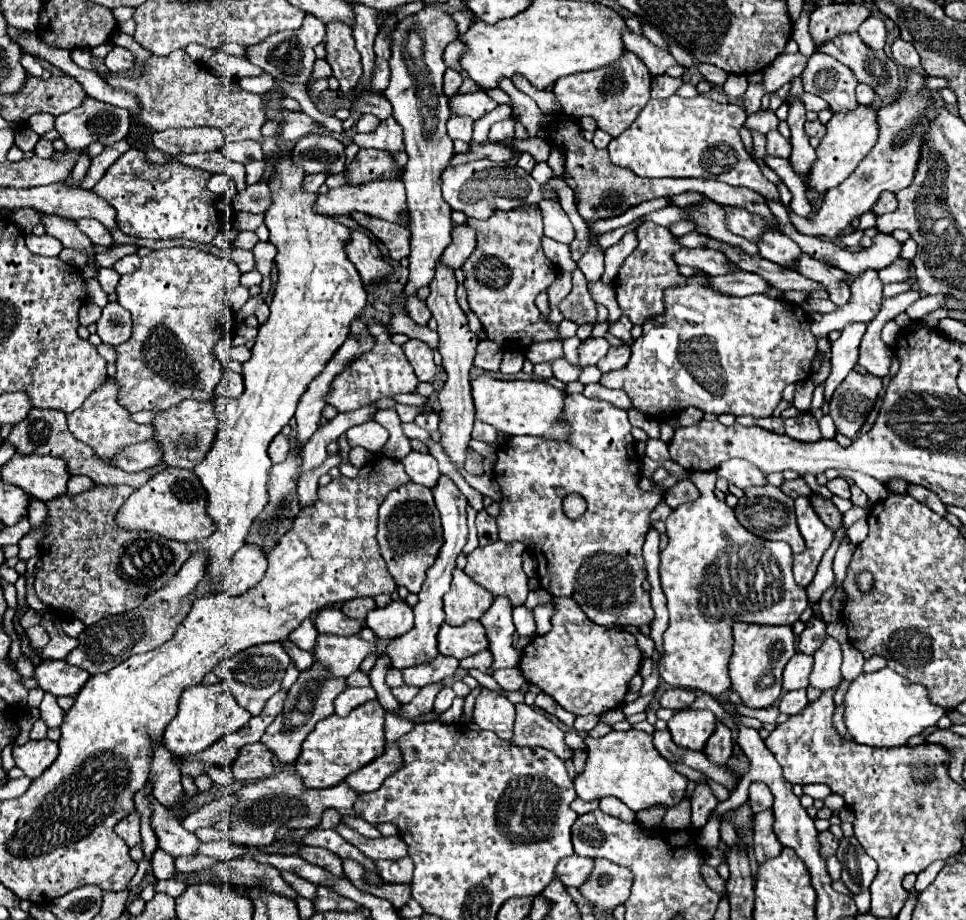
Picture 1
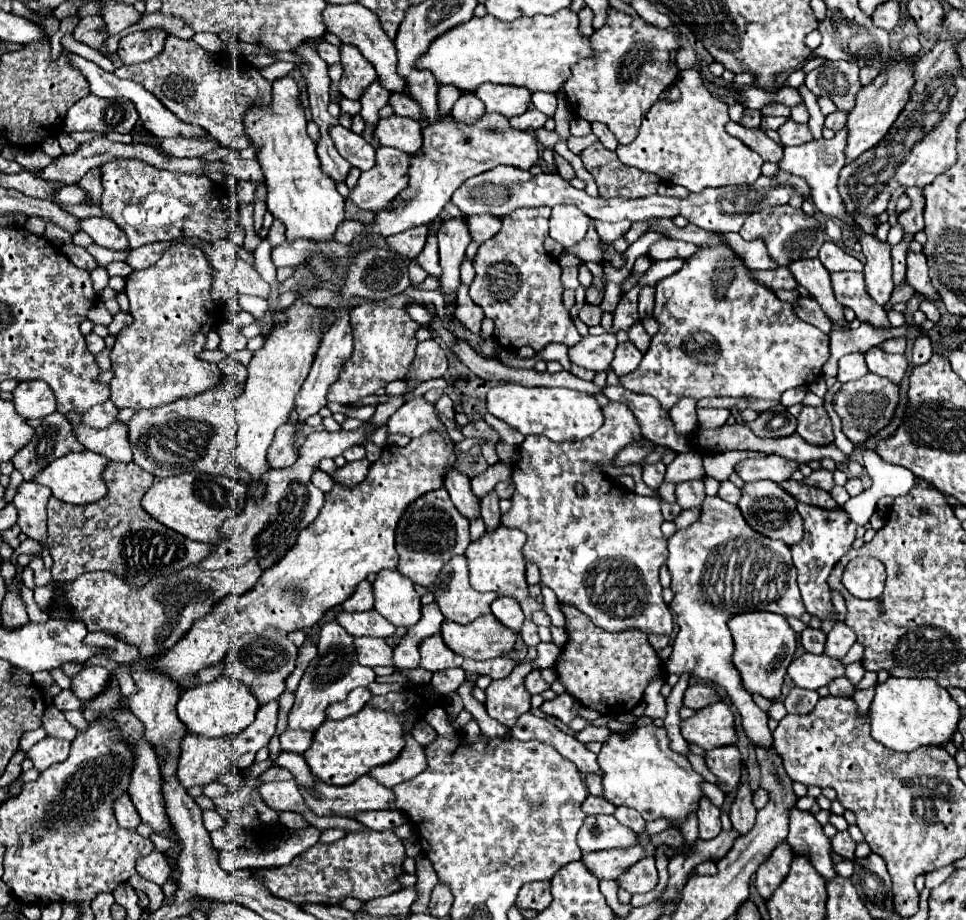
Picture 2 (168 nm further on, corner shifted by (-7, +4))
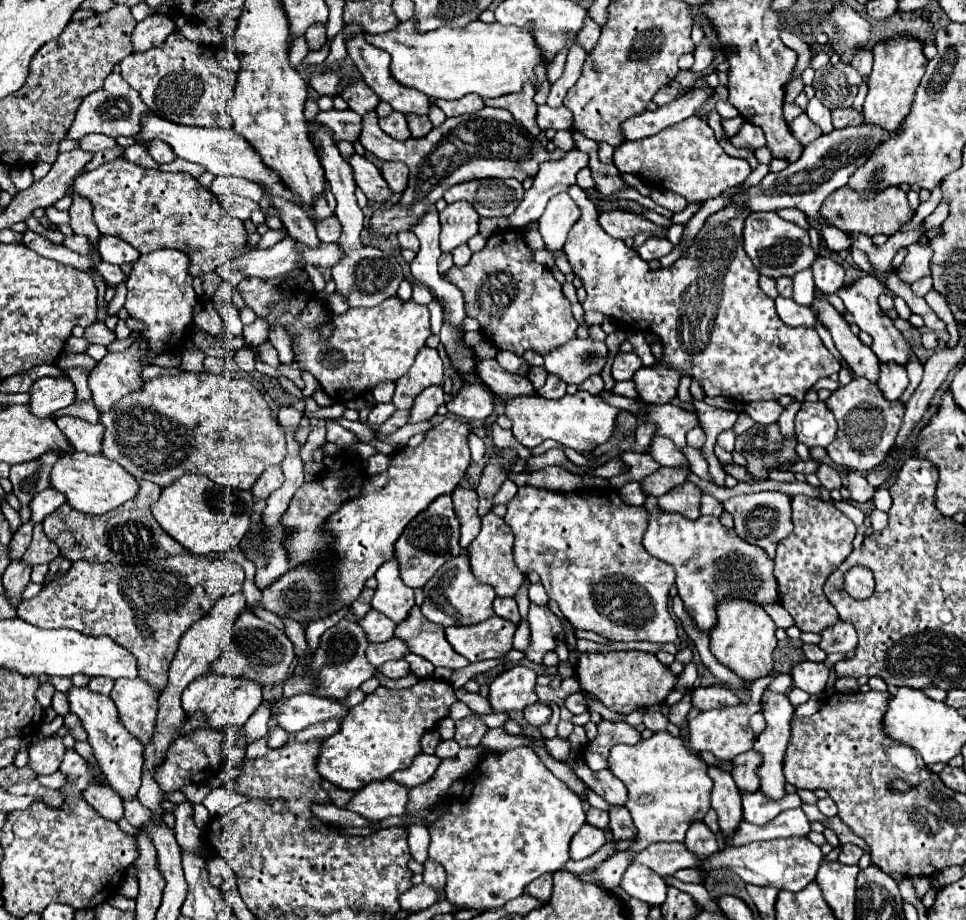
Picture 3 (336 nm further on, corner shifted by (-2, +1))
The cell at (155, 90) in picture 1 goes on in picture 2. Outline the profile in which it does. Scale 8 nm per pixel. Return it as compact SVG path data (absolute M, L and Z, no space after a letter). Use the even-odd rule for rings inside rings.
M176 36L166 40L164 50L156 58L132 66L120 66L114 70L114 74L118 78L130 78L142 84L182 122L204 128L224 146L236 150L250 146L250 138L246 138L244 130L246 112L250 112L256 104L260 110L266 110L272 100L272 82L262 78L256 68L246 68L240 72L224 64L222 56L200 48L194 40L180 40Z

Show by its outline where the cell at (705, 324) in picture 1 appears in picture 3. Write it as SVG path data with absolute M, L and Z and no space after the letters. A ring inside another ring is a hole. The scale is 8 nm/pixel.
M579 185L569 187L571 199L581 207L581 219L571 227L565 241L565 253L573 267L573 273L583 281L587 299L583 303L585 311L601 311L617 321L625 321L625 315L639 325L647 325L649 331L659 335L663 345L663 361L653 367L641 367L633 381L639 391L639 399L653 405L669 403L675 397L681 375L689 375L693 381L701 383L705 395L715 397L723 395L735 401L777 401L781 395L791 395L795 401L803 403L805 393L821 377L831 377L839 373L841 363L829 353L821 337L813 327L789 327L785 325L777 311L775 301L759 289L759 271L753 267L751 259L745 255L741 235L745 225L745 211L737 215L737 207L725 207L705 221L701 231L695 235L693 243L687 247L687 253L677 259L671 267L651 269L631 247L621 239L611 239L597 223L597 207L585 195Z

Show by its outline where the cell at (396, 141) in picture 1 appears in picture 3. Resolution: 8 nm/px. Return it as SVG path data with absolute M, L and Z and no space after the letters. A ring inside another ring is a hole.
M393 111L389 117L379 119L379 125L381 125L381 129L383 129L389 137L393 137L393 139L397 139L397 141L405 141L405 139L411 137L409 127L407 127L407 119L405 119L405 115L401 115L401 113L395 113L395 111Z

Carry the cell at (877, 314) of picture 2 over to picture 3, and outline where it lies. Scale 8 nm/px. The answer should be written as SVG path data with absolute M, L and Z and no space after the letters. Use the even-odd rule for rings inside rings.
M865 275L861 277L859 281L855 281L851 287L841 287L837 291L837 295L843 299L845 307L853 313L855 317L855 325L861 329L861 331L867 331L871 337L873 337L873 353L879 357L881 363L899 363L899 365L907 365L907 361L915 355L913 347L905 341L905 337L895 329L893 321L881 311L881 307L877 305L877 297L879 295L895 295L893 291L885 291L885 287L881 287L881 283L877 283L877 279L873 279L871 275Z

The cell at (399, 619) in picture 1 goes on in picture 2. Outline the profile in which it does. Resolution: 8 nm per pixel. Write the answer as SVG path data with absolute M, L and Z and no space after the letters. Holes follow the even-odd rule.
M382 570L374 582L374 610L390 624L410 628L420 620L420 596L398 570Z

